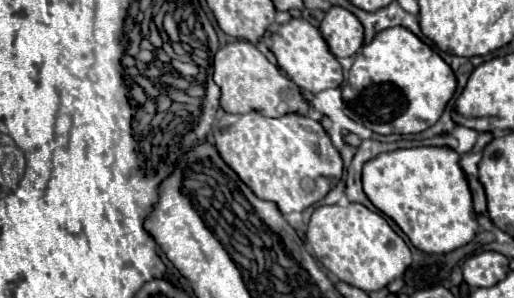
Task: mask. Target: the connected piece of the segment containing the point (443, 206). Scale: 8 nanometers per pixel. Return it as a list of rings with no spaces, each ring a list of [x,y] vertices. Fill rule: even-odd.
[[[410,147],[380,153],[364,165],[362,183],[372,205],[390,217],[408,235],[412,245],[424,253],[450,253],[470,243],[476,235],[478,221],[472,207],[472,193],[466,173],[460,167],[460,155],[450,147]]]

